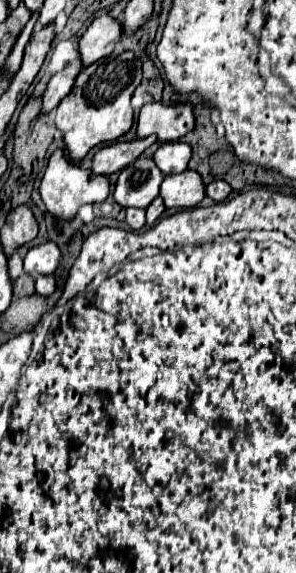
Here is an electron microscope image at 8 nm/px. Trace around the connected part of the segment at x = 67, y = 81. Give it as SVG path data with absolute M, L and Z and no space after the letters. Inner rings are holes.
M74 60L64 70L56 72L50 78L50 82L48 82L48 86L46 86L44 94L42 94L42 114L44 116L50 114L60 104L60 100L72 90L74 78L78 76L80 70L82 70L82 62L80 60Z

